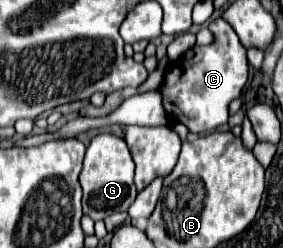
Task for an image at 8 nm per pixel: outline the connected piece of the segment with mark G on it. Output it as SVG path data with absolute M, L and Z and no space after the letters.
M101 133L93 137L85 153L83 171L79 175L83 189L83 213L89 215L93 221L97 221L105 219L115 211L127 211L137 195L134 170L135 164L131 159L131 153L121 137L115 137L111 133Z

